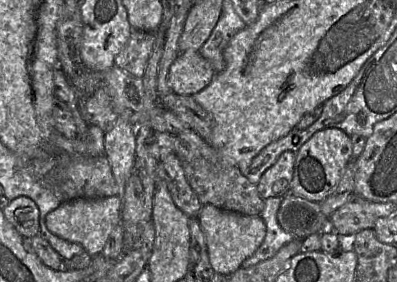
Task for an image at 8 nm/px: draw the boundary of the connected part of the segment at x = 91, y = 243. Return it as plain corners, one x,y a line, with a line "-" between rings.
119,195
106,198
78,198
64,202
58,209
46,216
46,226
58,237
80,244
90,256
102,253
105,244
114,230
121,224
122,200

